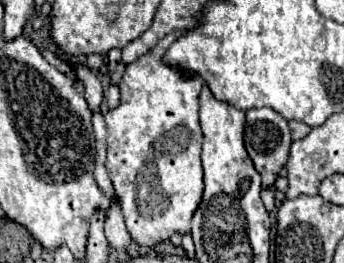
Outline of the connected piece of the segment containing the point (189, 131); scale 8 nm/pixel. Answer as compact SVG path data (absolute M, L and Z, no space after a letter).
M173 32L159 40L159 44L137 58L125 68L125 74L119 82L121 104L115 110L105 114L107 124L107 172L113 180L115 192L119 196L125 224L133 240L145 246L153 246L161 240L171 238L171 234L189 234L191 216L197 210L203 196L203 168L201 168L201 126L199 126L199 92L203 80L199 76L183 76L175 68L169 68L161 62L167 48L183 32Z

